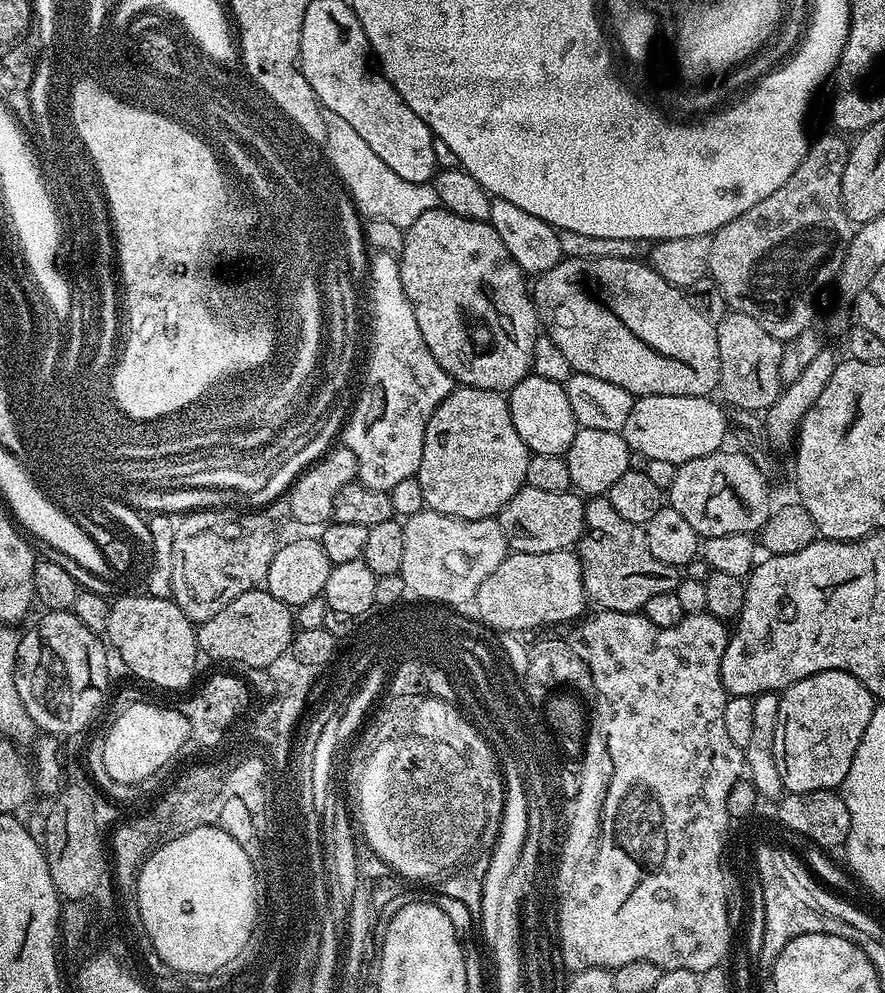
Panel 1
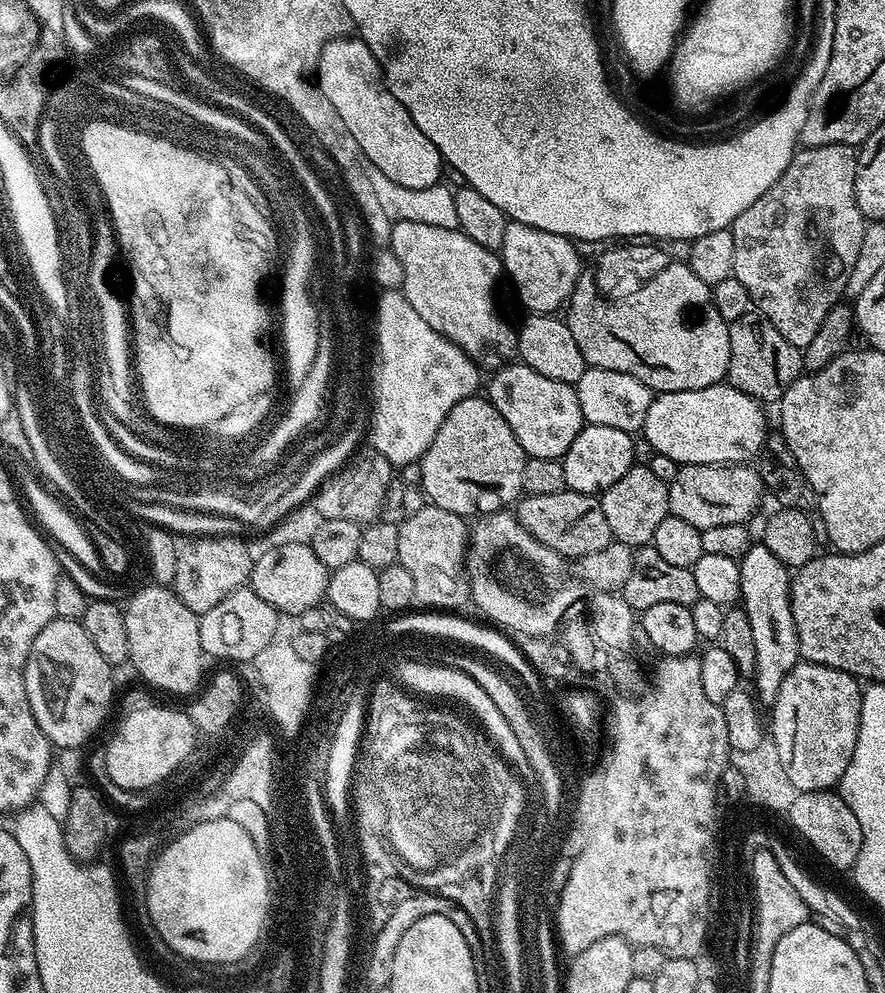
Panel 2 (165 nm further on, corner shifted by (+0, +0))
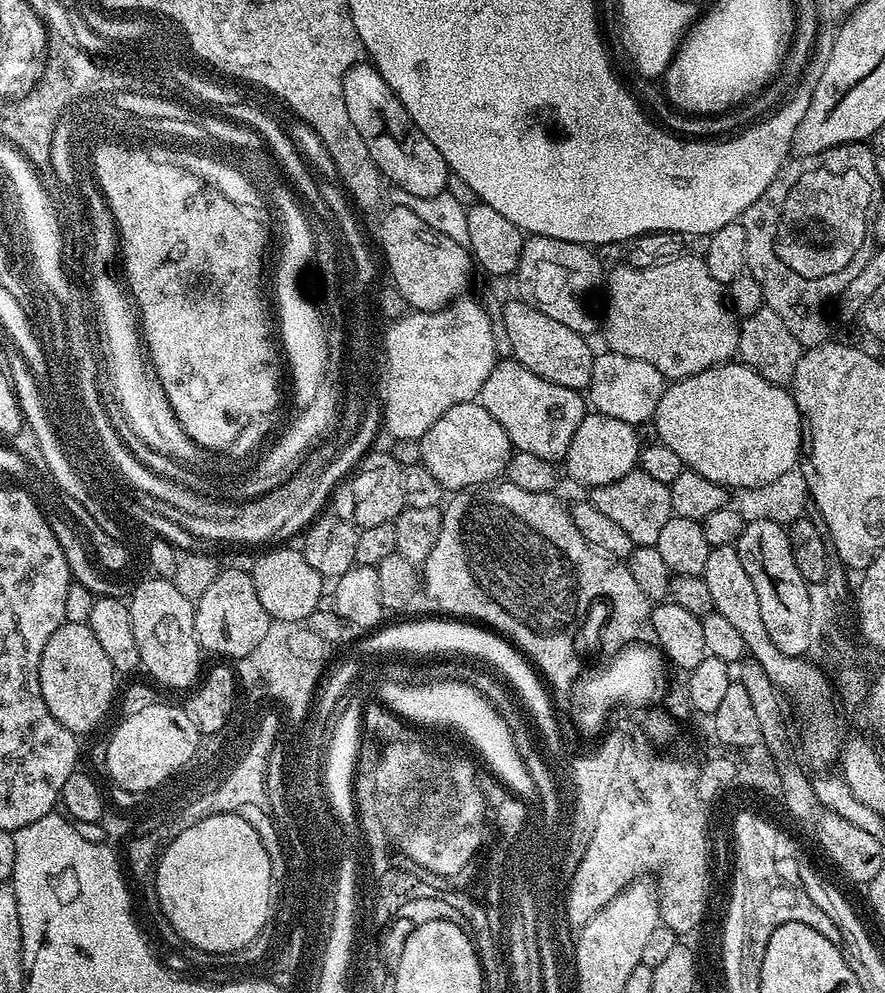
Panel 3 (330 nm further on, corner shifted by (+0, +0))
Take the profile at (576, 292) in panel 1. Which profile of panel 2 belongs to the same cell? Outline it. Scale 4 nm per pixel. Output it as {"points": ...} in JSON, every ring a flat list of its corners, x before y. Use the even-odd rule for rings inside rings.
{"points":[[671,262,634,293,624,296,624,304,612,299,612,308,607,308,606,301,600,304,596,300,593,280,591,271,581,271,566,305,570,334,574,334,587,367,630,374,656,394,702,390,727,377,729,321,718,314,711,287,694,274,691,264]]}

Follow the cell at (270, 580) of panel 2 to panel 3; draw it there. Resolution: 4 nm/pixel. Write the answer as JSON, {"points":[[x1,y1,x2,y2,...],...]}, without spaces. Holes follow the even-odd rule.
{"points":[[272,546,250,565,254,590,258,590,258,598,269,618,276,622,283,622,289,626,297,622,307,621,315,617,316,607,320,599,325,599,326,581,313,570,310,562,306,562,303,551,299,547,284,548,288,546]]}

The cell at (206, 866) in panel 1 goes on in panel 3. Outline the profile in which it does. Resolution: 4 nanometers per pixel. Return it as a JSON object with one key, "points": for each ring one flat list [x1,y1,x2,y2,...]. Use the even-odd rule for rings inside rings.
{"points":[[234,813,214,814,177,833,166,844,155,867,156,902,184,944,203,952,236,952,260,928,264,912,270,914,270,876,270,858,254,827]]}

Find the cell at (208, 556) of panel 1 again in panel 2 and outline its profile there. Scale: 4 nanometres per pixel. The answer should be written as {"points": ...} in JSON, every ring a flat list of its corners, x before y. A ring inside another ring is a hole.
{"points":[[194,536,177,543,178,563,174,570,171,587,176,597,197,614,214,610,226,594,241,587,251,577,253,555,240,548,239,536]]}

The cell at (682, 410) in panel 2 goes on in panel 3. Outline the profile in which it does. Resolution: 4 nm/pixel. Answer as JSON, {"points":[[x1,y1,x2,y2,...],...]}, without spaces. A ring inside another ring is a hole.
{"points":[[743,362,718,364,684,380,669,383,658,402,654,423,660,435,659,443,675,450,687,471,702,474,702,478,710,478,710,482,729,490,764,487,795,469,801,459,802,441,806,436,791,391,766,382,762,374]]}

